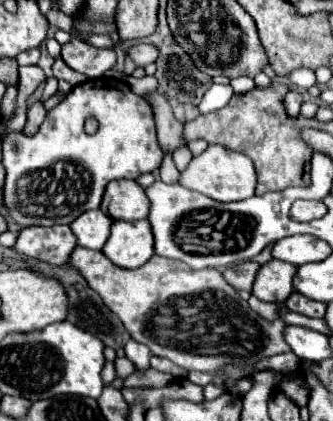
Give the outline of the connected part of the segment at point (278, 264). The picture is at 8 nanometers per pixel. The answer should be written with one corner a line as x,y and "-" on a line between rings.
272,259
260,267
252,293
262,301
280,305
294,291
294,287
292,287
294,275
296,275
296,265

